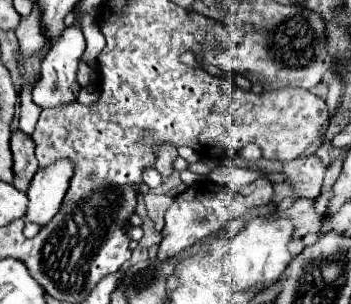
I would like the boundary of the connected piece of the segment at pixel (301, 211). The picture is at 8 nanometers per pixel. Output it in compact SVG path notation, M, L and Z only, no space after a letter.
M297 199L283 217L289 217L293 221L293 239L301 239L309 233L319 233L321 225L325 221L325 211L317 211L315 199Z

